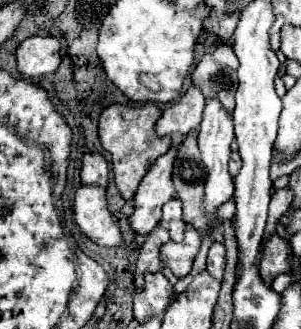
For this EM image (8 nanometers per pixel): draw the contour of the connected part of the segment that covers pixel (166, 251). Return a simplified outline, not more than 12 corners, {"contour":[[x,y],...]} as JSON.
{"contour":[[187,226],[183,242],[161,246],[161,262],[177,278],[191,272],[201,234]]}

